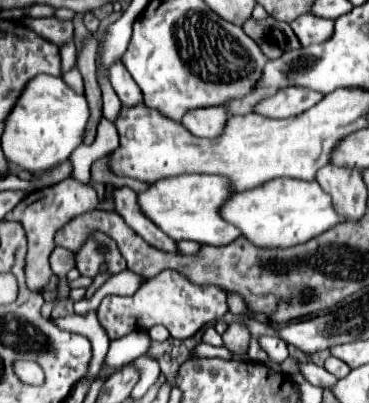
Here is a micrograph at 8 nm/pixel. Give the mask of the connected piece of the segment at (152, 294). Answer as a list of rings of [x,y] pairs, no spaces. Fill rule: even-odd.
[[[163,271],[155,277],[155,281],[147,281],[139,287],[137,295],[119,297],[107,295],[99,309],[97,317],[109,337],[123,337],[133,329],[151,329],[153,325],[163,325],[171,333],[173,339],[189,339],[193,337],[205,323],[223,317],[229,311],[227,293],[217,285],[196,285],[190,282],[179,271]],[[183,281],[183,287],[181,287]]]

